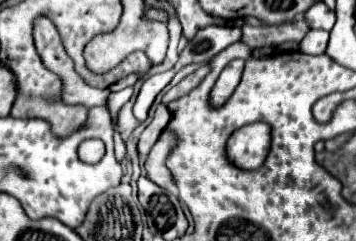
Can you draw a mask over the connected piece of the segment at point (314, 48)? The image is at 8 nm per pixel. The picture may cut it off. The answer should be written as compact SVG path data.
M308 31L308 35L300 41L300 51L308 55L320 55L326 49L326 45L328 45L328 31Z

